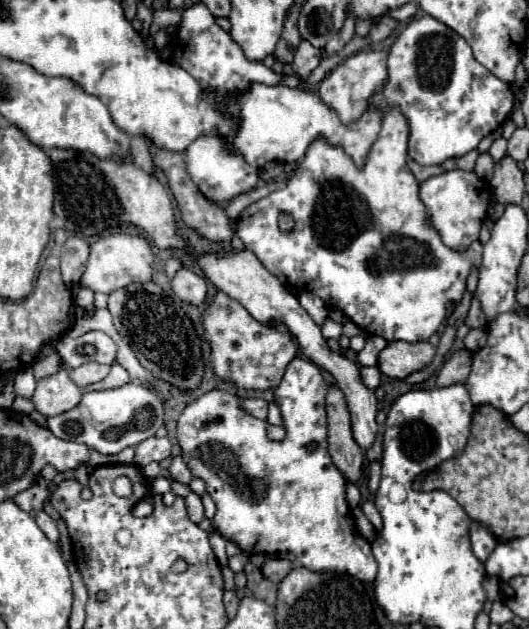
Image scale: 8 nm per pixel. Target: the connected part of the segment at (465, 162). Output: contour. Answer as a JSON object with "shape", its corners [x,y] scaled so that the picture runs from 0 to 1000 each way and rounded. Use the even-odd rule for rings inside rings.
{"shape":[[[890,240],[890,243],[883,243],[883,246],[875,246],[875,250],[845,253],[841,259],[834,259],[834,266],[837,266],[841,272],[849,272],[849,269],[879,269],[879,272],[894,272],[894,262],[898,262],[902,246],[905,246],[902,240]]]}

